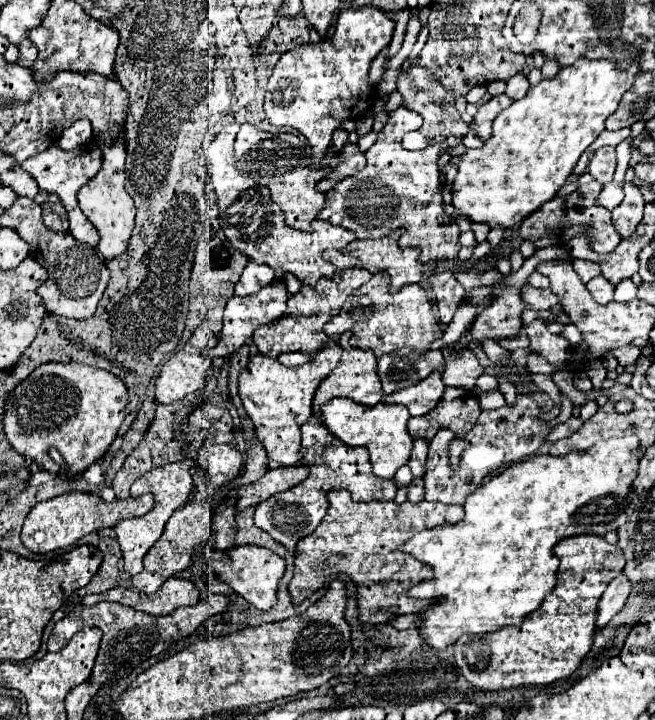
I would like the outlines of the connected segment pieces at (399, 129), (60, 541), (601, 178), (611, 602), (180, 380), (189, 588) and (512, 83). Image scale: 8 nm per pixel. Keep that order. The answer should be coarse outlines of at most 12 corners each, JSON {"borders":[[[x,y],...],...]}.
{"borders":[[[404,104],[366,152],[356,188],[318,218],[418,238],[444,216],[436,150],[404,150],[422,116]],[[90,492],[38,502],[22,542],[64,550],[94,530],[144,516],[152,494],[106,502]],[[598,148],[588,164],[592,178],[606,186],[616,170],[616,152]],[[622,572],[598,602],[598,628],[604,628],[624,606],[630,580]],[[186,344],[162,366],[156,400],[172,404],[206,384],[210,356]],[[168,578],[154,594],[140,594],[136,610],[164,616],[194,606],[190,580]],[[516,74],[506,82],[506,94],[520,100],[530,84],[524,74]]]}

